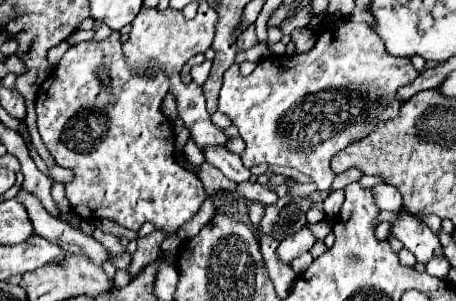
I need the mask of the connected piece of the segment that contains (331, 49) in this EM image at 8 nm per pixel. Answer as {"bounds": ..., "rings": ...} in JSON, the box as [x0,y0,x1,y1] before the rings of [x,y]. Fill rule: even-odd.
{"bounds":[218,18,418,190],"rings":[[[334,18],[326,20],[324,30],[320,32],[316,46],[310,52],[280,56],[268,62],[264,60],[250,76],[242,76],[238,72],[238,64],[232,64],[224,74],[218,110],[230,116],[234,126],[238,126],[242,140],[246,142],[246,150],[242,154],[246,168],[262,162],[298,168],[302,174],[310,176],[312,182],[316,182],[318,190],[330,190],[330,184],[336,176],[330,168],[332,156],[352,140],[368,136],[372,126],[378,122],[396,116],[396,110],[400,110],[396,92],[416,76],[418,70],[412,66],[412,62],[408,58],[390,56],[380,36],[376,36],[376,32],[368,32],[368,26],[346,18]]]}

